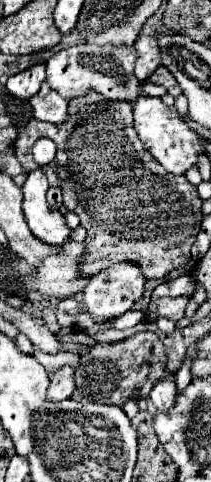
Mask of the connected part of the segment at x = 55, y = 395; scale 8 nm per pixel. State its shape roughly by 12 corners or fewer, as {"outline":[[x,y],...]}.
{"outline":[[65,365],[51,376],[47,398],[71,398],[75,390],[73,367]]}

